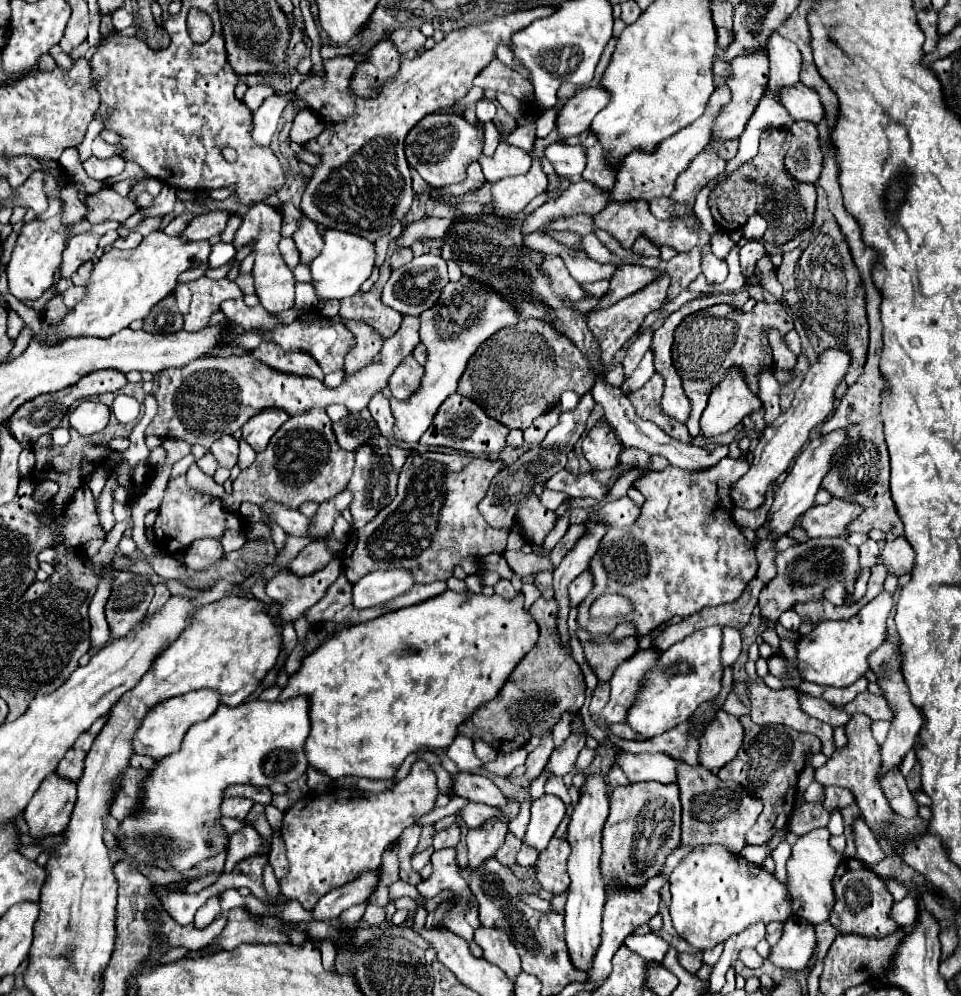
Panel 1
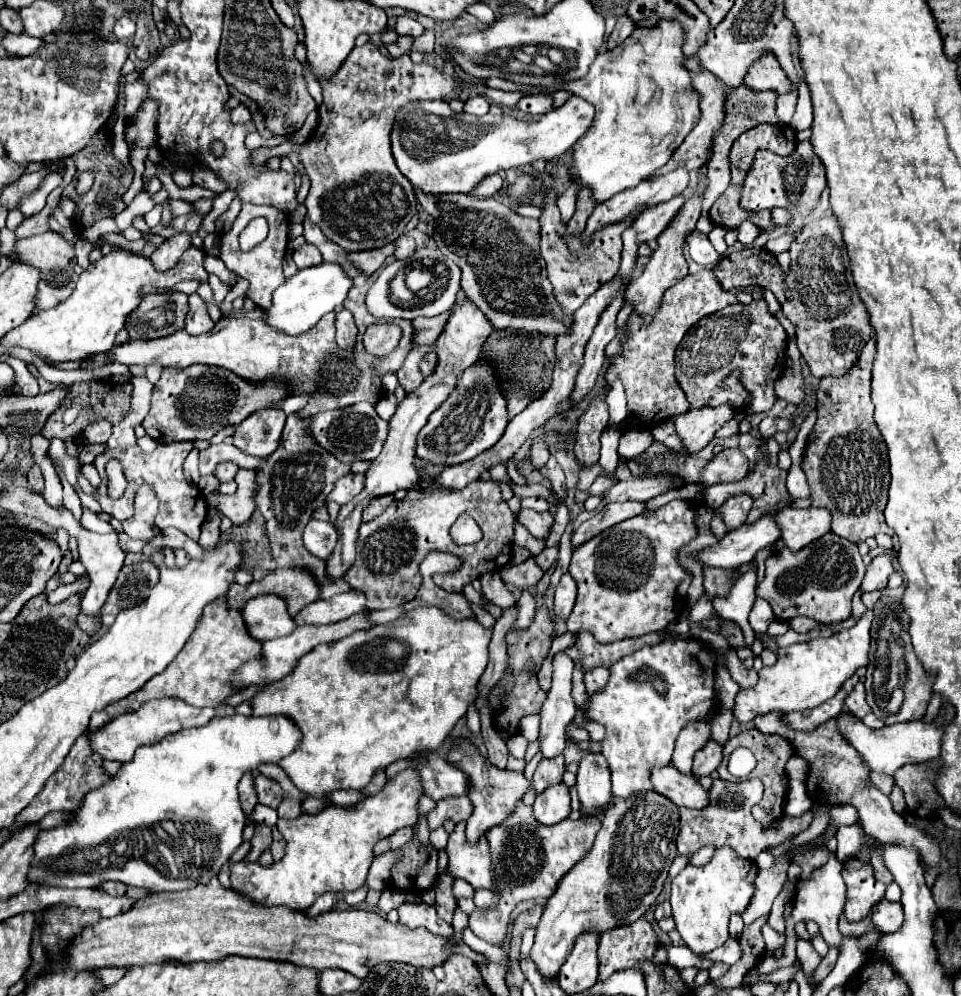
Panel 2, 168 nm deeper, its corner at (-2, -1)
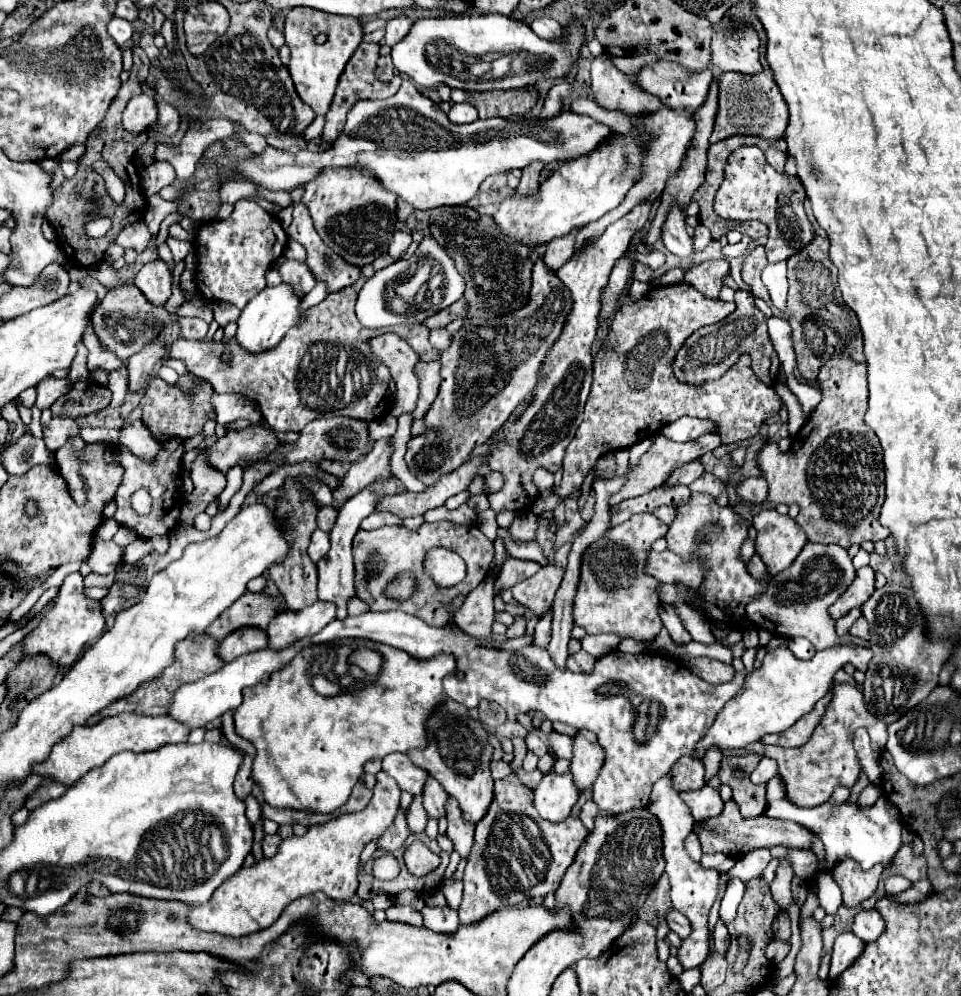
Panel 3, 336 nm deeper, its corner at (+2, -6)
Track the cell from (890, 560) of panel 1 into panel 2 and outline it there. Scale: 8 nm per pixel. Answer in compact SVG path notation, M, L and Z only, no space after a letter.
M895 552L891 554L879 554L873 558L873 562L867 566L867 574L865 580L861 584L863 592L871 592L871 590L883 590L889 582L889 576L895 572L893 568L895 562Z

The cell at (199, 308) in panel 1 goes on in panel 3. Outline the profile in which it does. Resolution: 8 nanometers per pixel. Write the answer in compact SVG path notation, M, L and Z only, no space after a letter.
M181 317L179 325L181 325L181 335L185 339L203 339L209 331L209 325L197 317Z

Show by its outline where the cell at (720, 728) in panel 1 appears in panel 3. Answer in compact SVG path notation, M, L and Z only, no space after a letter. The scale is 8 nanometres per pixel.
M679 759L673 767L671 767L671 783L673 789L683 793L683 791L695 791L701 789L705 785L703 781L705 775L705 767L703 761L699 759Z

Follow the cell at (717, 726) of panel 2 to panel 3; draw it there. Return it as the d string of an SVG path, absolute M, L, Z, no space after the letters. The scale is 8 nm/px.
M717 747L709 749L703 757L703 765L705 765L705 783L717 775L719 771L719 765L721 765L721 751Z

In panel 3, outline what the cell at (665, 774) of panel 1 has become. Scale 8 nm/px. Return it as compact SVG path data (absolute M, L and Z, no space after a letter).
M705 785L699 791L687 791L681 795L681 799L691 809L695 823L701 823L723 811L723 799L719 795L719 789L713 789L709 785Z

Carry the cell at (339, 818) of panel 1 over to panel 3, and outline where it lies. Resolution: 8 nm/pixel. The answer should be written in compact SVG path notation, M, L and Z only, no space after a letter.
M379 771L377 783L373 787L373 797L363 811L345 813L345 815L339 815L327 823L311 825L303 837L293 835L289 839L283 839L275 857L259 861L253 867L243 867L237 875L233 875L233 879L229 879L229 883L221 885L213 893L213 899L209 903L191 907L191 911L187 913L187 923L199 931L215 931L215 933L221 933L227 937L245 937L245 935L251 935L251 933L261 931L265 927L271 927L279 919L281 911L291 901L311 895L313 891L323 891L327 897L331 897L335 901L353 899L353 895L357 891L357 883L359 883L357 881L359 853L363 851L367 841L383 835L389 829L389 825L393 825L393 819L399 811L399 795L401 795L401 789L397 787L397 783L389 775L385 775L385 771Z

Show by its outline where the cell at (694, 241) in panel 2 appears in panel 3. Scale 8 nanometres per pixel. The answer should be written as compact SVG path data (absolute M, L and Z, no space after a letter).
M677 203L671 205L661 227L661 241L671 253L679 257L689 257L693 253L693 239L685 231L685 215L681 213L681 207Z

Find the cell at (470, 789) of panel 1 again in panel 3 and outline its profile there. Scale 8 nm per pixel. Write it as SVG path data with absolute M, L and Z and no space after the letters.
M391 753L383 757L383 771L391 775L403 791L411 795L421 795L421 785L427 779L427 771L411 763L411 759L403 753Z

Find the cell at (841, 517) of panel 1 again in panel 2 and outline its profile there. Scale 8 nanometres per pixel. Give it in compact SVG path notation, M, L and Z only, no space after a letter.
M789 508L781 514L781 538L789 550L797 552L809 542L831 532L831 520L833 516L827 508Z

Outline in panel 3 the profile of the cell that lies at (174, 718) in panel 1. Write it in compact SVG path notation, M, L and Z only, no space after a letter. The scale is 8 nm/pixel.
M129 713L117 717L105 717L91 727L75 725L67 737L63 737L57 745L53 745L49 757L31 769L31 773L43 775L45 779L57 781L61 785L71 785L81 775L85 775L91 767L101 767L109 757L121 751L133 751L133 753L155 751L163 745L183 743L187 741L187 735L189 731L185 731L181 723L173 723L173 719L165 719L165 717L145 717L145 715L129 715Z

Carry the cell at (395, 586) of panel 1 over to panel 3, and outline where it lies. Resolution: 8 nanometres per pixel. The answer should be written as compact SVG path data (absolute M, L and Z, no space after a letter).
M317 601L301 611L283 611L265 629L267 649L283 651L295 641L317 635L333 619L335 607L327 601Z

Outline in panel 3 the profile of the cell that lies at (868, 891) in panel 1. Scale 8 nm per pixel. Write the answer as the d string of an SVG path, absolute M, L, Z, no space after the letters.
M843 859L835 863L835 867L829 871L833 881L841 887L843 893L843 905L855 907L857 903L869 899L879 883L883 865L875 865L869 871L861 869L857 861L853 859Z

